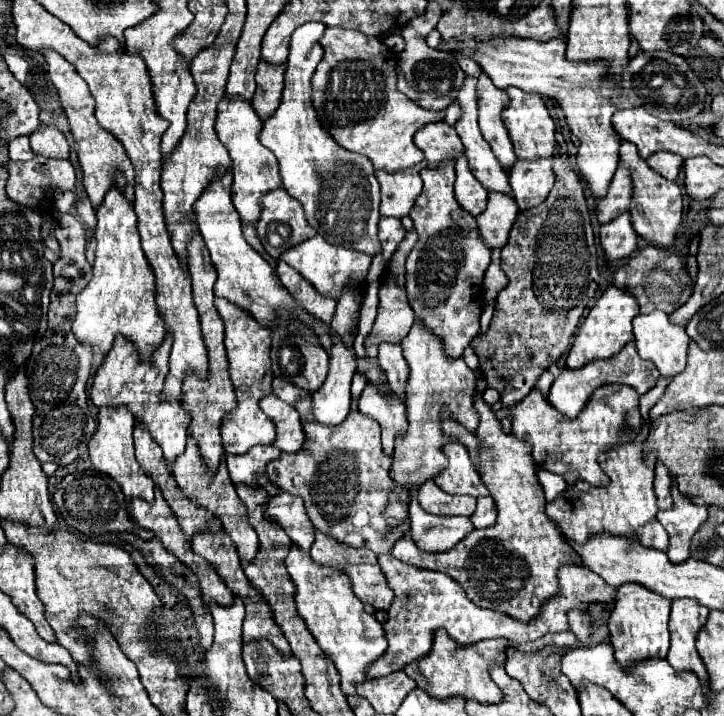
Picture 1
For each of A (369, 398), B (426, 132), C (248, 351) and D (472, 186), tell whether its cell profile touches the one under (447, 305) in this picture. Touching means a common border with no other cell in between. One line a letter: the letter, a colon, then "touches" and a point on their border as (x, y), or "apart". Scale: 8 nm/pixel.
A: apart
B: touches (441, 161)
C: apart
D: touches (455, 195)

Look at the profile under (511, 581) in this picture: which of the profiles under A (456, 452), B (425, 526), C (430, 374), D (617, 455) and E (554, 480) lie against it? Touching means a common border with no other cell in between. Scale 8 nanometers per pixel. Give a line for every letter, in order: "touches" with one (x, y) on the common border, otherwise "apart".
A: touches (481, 479)
B: touches (437, 551)
C: touches (476, 411)
D: touches (556, 526)
E: touches (540, 486)

